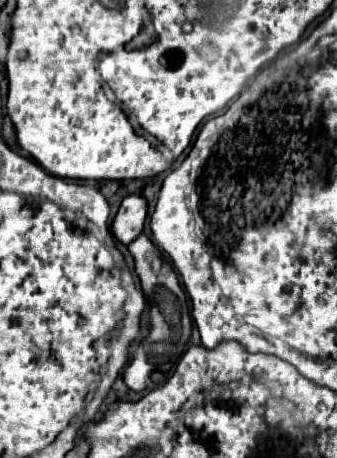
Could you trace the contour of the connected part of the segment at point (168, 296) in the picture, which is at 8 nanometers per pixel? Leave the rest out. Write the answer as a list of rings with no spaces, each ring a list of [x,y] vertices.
[[[140,234],[134,242],[130,242],[128,250],[134,256],[136,272],[138,272],[140,282],[142,282],[142,290],[148,296],[150,334],[146,338],[146,344],[138,344],[134,358],[126,366],[124,382],[130,390],[142,392],[142,390],[146,390],[146,378],[150,380],[152,372],[168,374],[176,368],[178,360],[188,350],[188,342],[190,342],[190,336],[192,336],[192,318],[190,318],[186,294],[184,294],[184,290],[178,282],[178,276],[174,274],[174,268],[168,262],[162,262],[164,258],[162,258],[160,250],[156,248],[156,244],[148,236]]]

